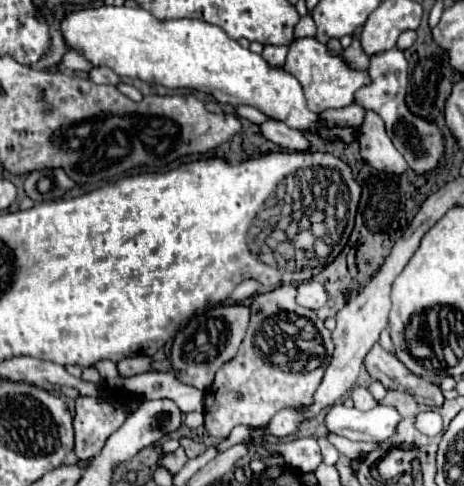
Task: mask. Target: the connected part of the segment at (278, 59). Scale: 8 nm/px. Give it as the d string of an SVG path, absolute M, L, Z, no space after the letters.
M265 46L263 50L263 58L267 58L269 64L273 66L281 66L285 62L285 56L287 56L287 48L289 46Z

